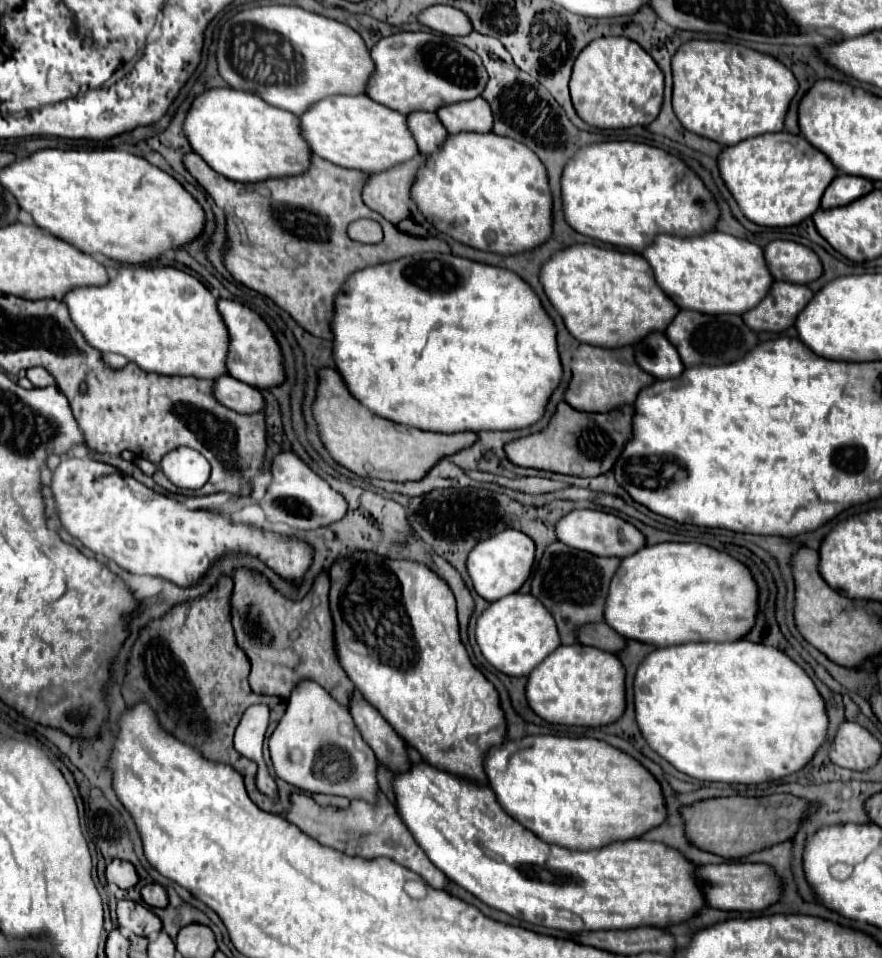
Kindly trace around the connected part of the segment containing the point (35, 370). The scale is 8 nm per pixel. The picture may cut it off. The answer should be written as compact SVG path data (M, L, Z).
M32 367L26 371L26 377L32 381L34 387L46 387L46 385L54 385L54 377L44 369L44 367Z

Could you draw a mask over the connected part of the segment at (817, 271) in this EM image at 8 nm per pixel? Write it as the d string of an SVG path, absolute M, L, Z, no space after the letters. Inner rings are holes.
M772 241L766 249L766 261L776 281L790 281L808 285L822 275L818 255L794 241Z

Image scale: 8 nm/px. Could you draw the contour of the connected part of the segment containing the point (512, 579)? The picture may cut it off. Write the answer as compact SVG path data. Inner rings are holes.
M506 529L498 535L492 535L490 539L484 539L468 555L468 573L474 583L476 593L480 597L484 597L486 601L498 601L510 593L516 593L530 577L530 571L534 565L534 555L536 555L536 545L522 531Z

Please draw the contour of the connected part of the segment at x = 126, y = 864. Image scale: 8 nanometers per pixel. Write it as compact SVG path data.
M114 859L106 869L106 879L108 879L108 883L118 885L120 889L130 889L138 883L140 877L138 877L138 873L130 861Z

